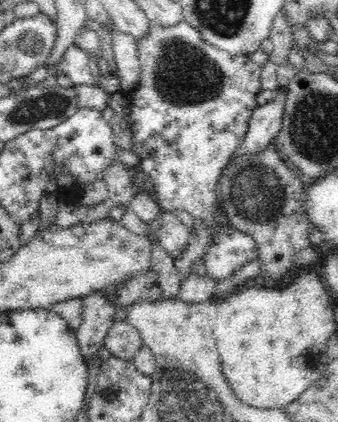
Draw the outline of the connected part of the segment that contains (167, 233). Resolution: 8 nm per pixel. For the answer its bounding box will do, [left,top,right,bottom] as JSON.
[157,211,190,258]

